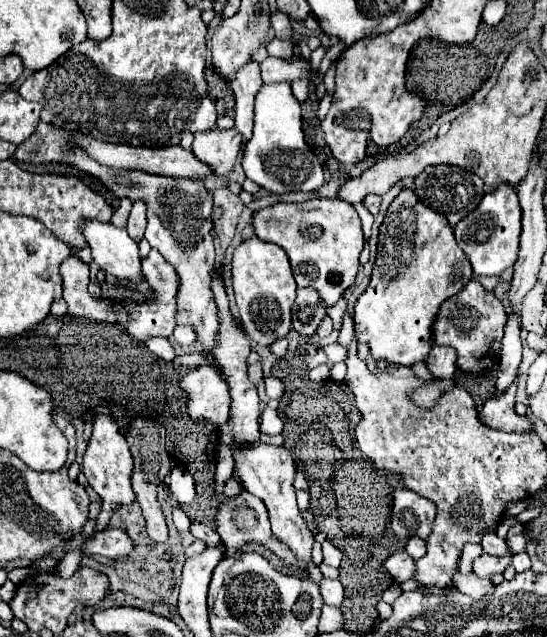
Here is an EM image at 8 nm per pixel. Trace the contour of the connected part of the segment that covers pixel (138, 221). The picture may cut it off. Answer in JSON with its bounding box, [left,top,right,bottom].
[128,200,146,242]

